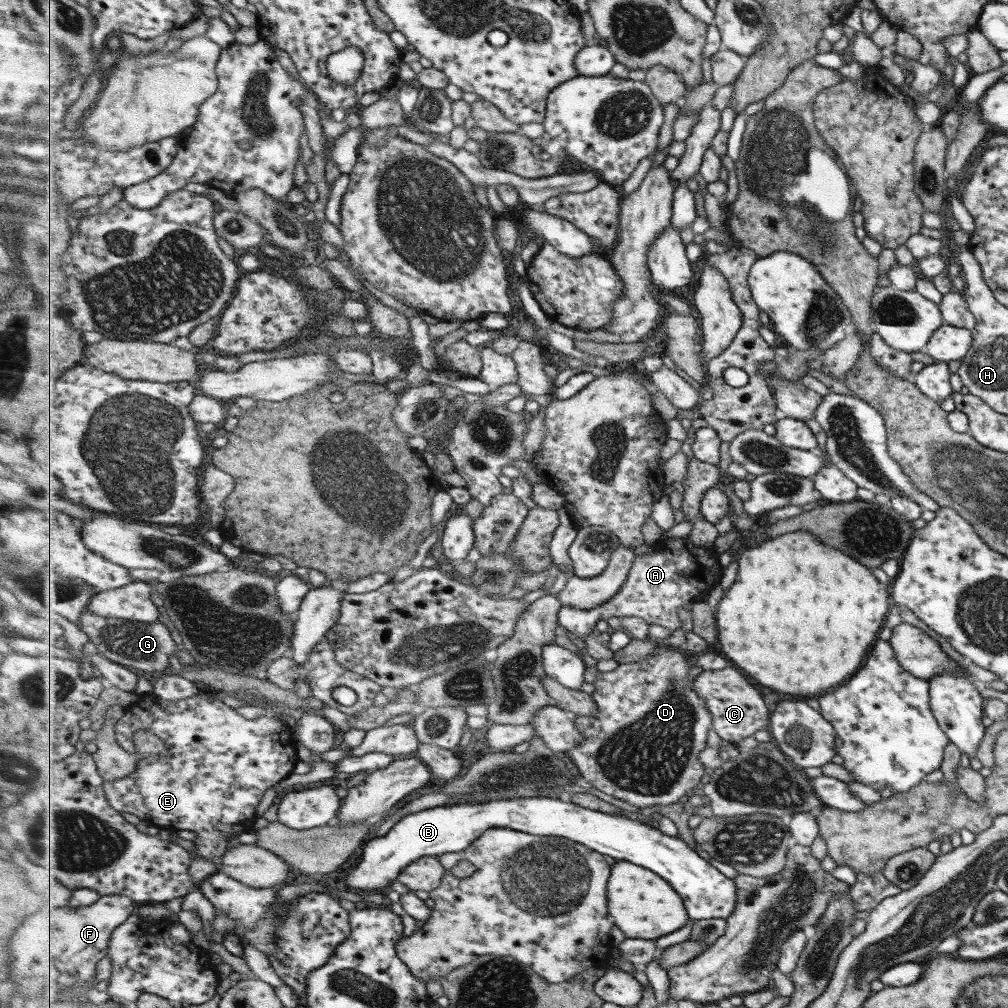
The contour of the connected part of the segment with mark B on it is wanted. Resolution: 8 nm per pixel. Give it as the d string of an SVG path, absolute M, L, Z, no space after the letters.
M517 797L482 803L455 803L411 813L397 821L386 835L366 843L361 862L348 874L344 883L348 890L362 895L371 893L371 890L383 890L391 886L393 880L398 880L408 864L417 859L466 851L490 828L513 828L541 838L561 836L617 861L625 859L651 869L683 896L693 920L729 920L737 910L738 885L734 879L719 872L713 864L699 856L697 849L689 848L689 844L678 836L667 836L641 820L585 808L562 797Z

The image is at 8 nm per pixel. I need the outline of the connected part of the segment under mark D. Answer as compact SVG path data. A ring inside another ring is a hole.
M663 645L654 655L645 660L619 664L616 669L610 672L599 671L593 684L594 693L591 694L593 700L597 703L598 713L589 716L574 714L575 723L579 728L579 733L583 733L584 741L578 744L578 747L575 747L574 750L566 752L566 755L571 760L574 760L576 768L579 769L579 774L600 791L619 800L624 800L639 809L655 806L656 804L675 804L679 798L690 796L695 788L701 786L701 778L705 774L705 766L701 764L699 754L707 748L707 736L709 736L709 730L714 728L714 716L707 706L707 701L702 696L699 696L699 693L694 689L695 679L691 678L691 666L693 665L691 655L687 651L684 652L679 648Z

